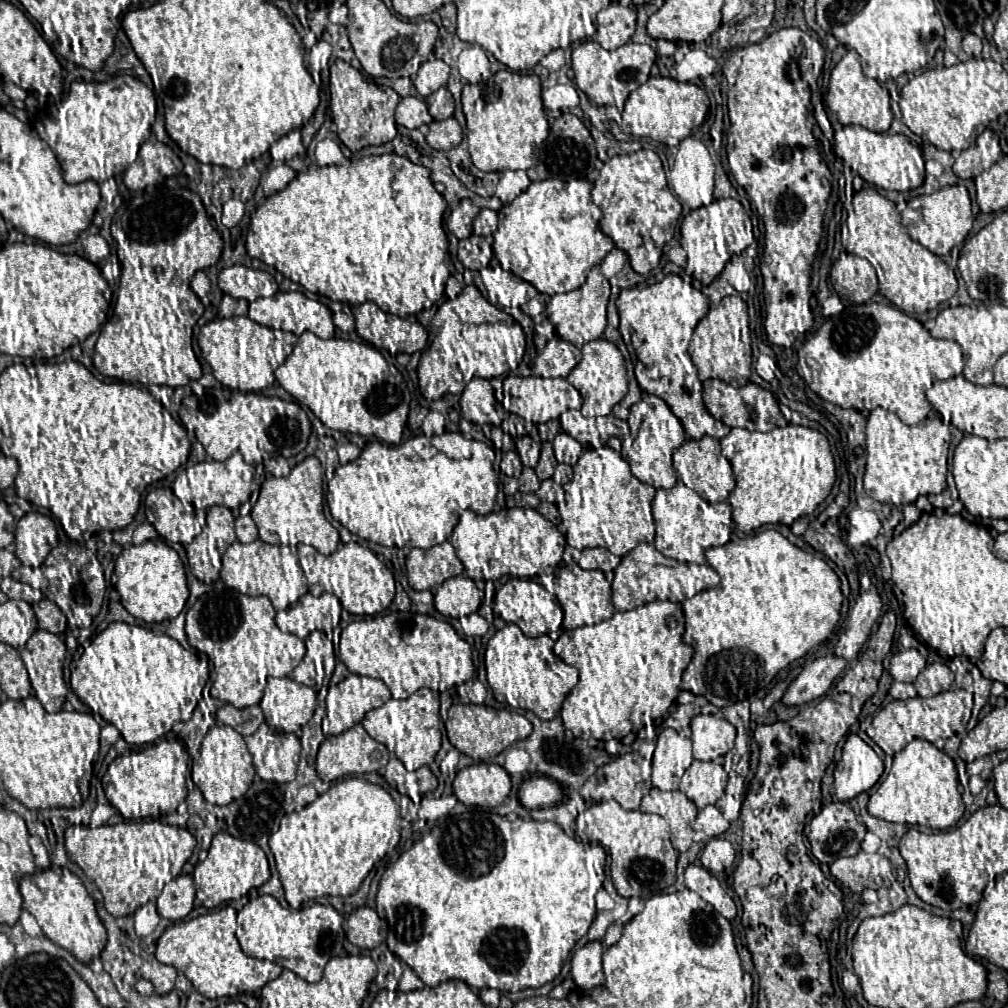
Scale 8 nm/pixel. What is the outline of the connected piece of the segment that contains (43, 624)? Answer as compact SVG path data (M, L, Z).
M42 598L40 602L34 604L34 612L38 618L38 628L48 630L52 634L60 634L60 624L64 622L64 614L52 600Z

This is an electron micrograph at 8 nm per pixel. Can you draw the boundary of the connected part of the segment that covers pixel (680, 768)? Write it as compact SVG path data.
M672 728L662 730L652 758L652 786L658 790L678 790L680 778L692 760L690 738L680 736Z

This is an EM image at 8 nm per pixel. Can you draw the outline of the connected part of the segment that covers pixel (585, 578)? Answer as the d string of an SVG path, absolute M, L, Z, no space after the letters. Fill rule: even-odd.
M578 564L572 566L559 565L539 572L532 580L544 586L550 594L554 594L562 610L564 610L564 630L574 630L580 626L596 624L608 620L614 614L612 606L612 590L602 570L582 570Z

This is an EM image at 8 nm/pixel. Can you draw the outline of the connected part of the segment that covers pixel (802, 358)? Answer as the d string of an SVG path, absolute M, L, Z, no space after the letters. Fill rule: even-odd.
M866 302L846 306L838 316L828 318L814 334L808 336L804 346L798 350L796 370L811 390L820 398L840 406L854 410L874 410L884 408L894 412L904 424L916 426L920 424L928 412L930 402L924 396L926 387L934 380L950 380L962 374L964 354L958 342L952 340L936 340L930 332L912 316L890 304Z

